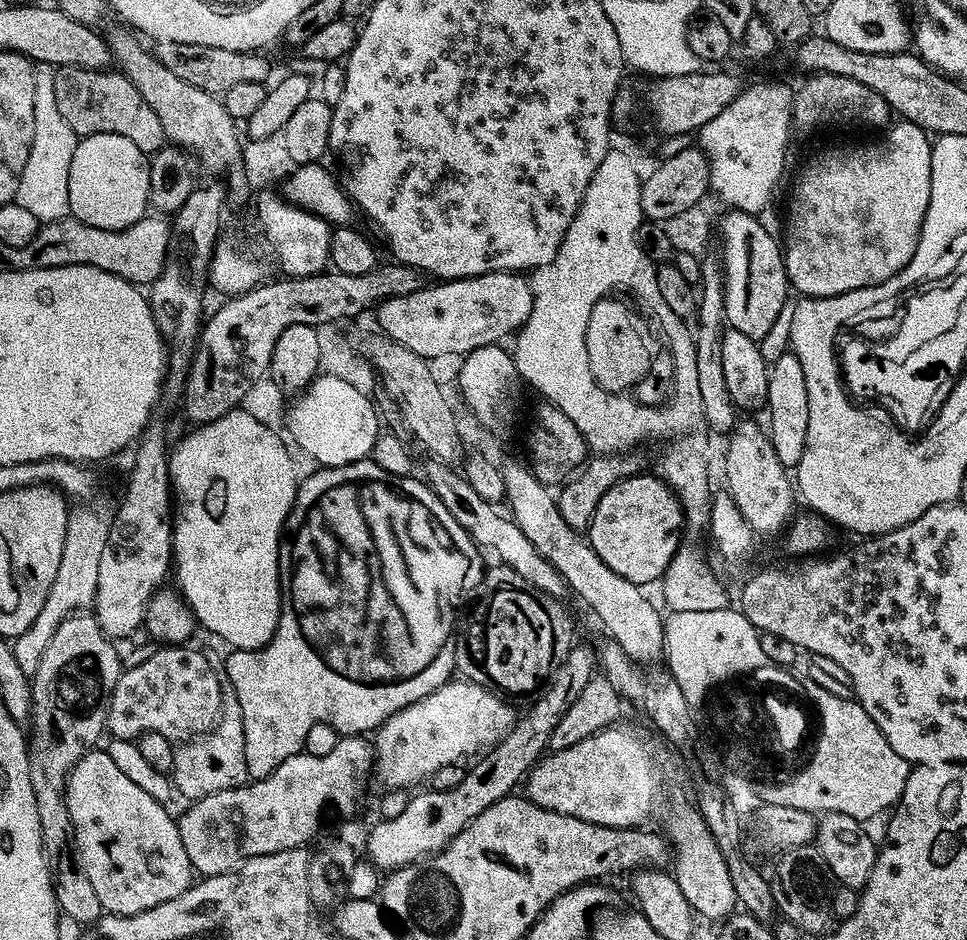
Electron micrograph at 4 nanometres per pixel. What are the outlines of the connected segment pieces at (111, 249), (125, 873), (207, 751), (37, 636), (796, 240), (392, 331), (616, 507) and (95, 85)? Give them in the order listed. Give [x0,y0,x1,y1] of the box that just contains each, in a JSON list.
[[2,214,173,286],[66,751,194,916],[170,679,249,801],[11,508,110,678],[782,119,932,298],[374,272,532,362],[586,475,684,586],[54,68,166,156]]

